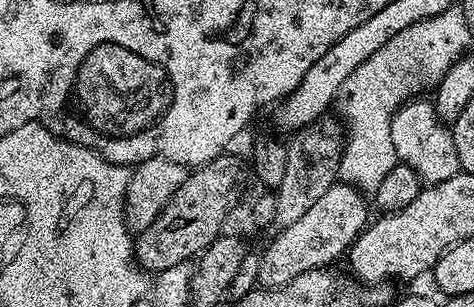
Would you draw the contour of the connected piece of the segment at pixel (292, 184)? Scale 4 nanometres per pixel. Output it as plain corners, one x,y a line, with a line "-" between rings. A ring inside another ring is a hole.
333,115
320,117
307,127
296,130
286,144
287,165
283,183
275,190
275,219
272,228
280,231
291,227
308,209
323,199
332,185
338,184
341,171
341,150
343,148
343,129
338,118

